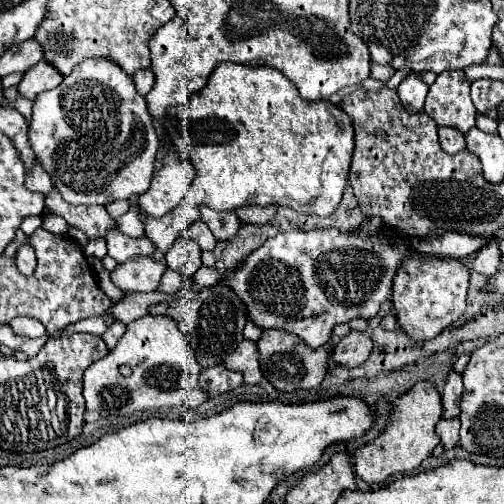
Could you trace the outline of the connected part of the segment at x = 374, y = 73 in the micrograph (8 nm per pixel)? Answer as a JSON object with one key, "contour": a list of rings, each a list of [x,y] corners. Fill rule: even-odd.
{"contour":[[[370,65],[370,77],[378,79],[378,81],[388,81],[394,75],[394,69],[390,65]]]}

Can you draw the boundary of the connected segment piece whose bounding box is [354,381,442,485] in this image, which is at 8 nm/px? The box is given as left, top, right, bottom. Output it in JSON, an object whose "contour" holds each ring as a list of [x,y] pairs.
{"contour":[[[420,381],[412,391],[400,395],[394,401],[394,413],[390,425],[370,443],[358,447],[354,453],[354,473],[358,479],[364,479],[368,485],[384,483],[394,473],[414,471],[420,463],[432,455],[434,447],[440,443],[434,427],[442,417],[442,401],[432,383]]]}

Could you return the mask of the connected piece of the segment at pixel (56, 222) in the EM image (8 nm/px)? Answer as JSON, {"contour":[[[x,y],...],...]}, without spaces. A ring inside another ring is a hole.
{"contour":[[[46,215],[46,217],[44,217],[42,227],[44,227],[48,233],[58,235],[58,237],[68,233],[68,223],[66,223],[66,221],[64,221],[60,215]]]}

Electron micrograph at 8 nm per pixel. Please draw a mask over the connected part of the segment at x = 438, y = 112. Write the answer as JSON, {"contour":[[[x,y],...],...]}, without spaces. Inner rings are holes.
{"contour":[[[464,71],[440,73],[430,87],[424,111],[440,127],[456,127],[462,133],[468,133],[476,123],[476,107],[470,99],[470,81]]]}

